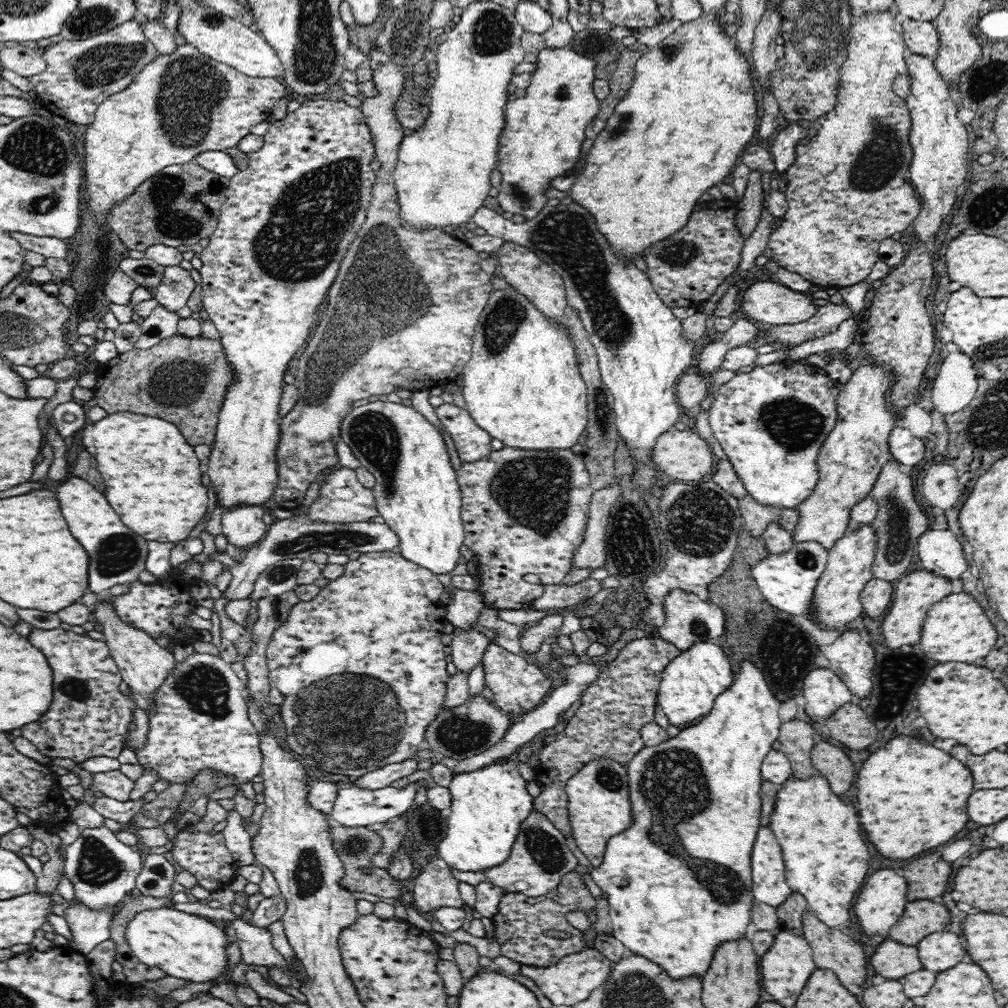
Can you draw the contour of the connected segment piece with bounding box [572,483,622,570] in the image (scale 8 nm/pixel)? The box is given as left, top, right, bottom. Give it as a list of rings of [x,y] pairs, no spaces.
[[[620,483],[594,491],[588,508],[585,540],[572,556],[572,567],[588,567],[590,570],[604,568],[608,518],[611,506],[620,496],[620,492],[622,492]]]

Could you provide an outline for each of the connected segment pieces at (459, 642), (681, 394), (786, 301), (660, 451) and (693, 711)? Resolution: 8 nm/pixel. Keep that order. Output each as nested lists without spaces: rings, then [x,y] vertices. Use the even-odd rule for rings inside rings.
[[[455,627],[452,633],[451,654],[458,672],[470,674],[473,668],[478,665],[490,644],[488,637],[473,627],[462,629]]]
[[[703,372],[682,375],[675,384],[677,404],[686,409],[700,405],[709,392],[709,380]]]
[[[757,281],[748,286],[742,294],[741,308],[744,314],[757,325],[796,324],[812,318],[817,305],[809,294],[796,292],[783,284],[773,281]]]
[[[668,430],[656,440],[651,457],[662,474],[677,482],[701,482],[715,470],[711,442],[688,430]]]
[[[698,641],[672,659],[662,671],[657,700],[669,724],[680,728],[697,722],[713,707],[716,697],[732,686],[735,675],[722,647],[714,641]]]

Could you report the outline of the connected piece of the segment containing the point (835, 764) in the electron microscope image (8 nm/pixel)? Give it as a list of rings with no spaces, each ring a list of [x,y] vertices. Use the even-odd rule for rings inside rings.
[[[817,739],[812,747],[811,761],[819,774],[830,780],[832,792],[836,794],[846,792],[856,778],[854,766],[848,760],[848,755],[826,740]]]

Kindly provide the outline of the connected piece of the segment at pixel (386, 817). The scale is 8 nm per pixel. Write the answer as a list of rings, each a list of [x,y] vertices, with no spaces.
[[[426,779],[420,780],[420,782],[412,782],[412,784],[408,783],[401,789],[392,785],[379,789],[366,789],[356,786],[341,788],[337,790],[331,815],[338,823],[348,827],[370,826],[376,822],[385,823],[406,813],[414,802],[416,790],[424,784],[427,784]]]

